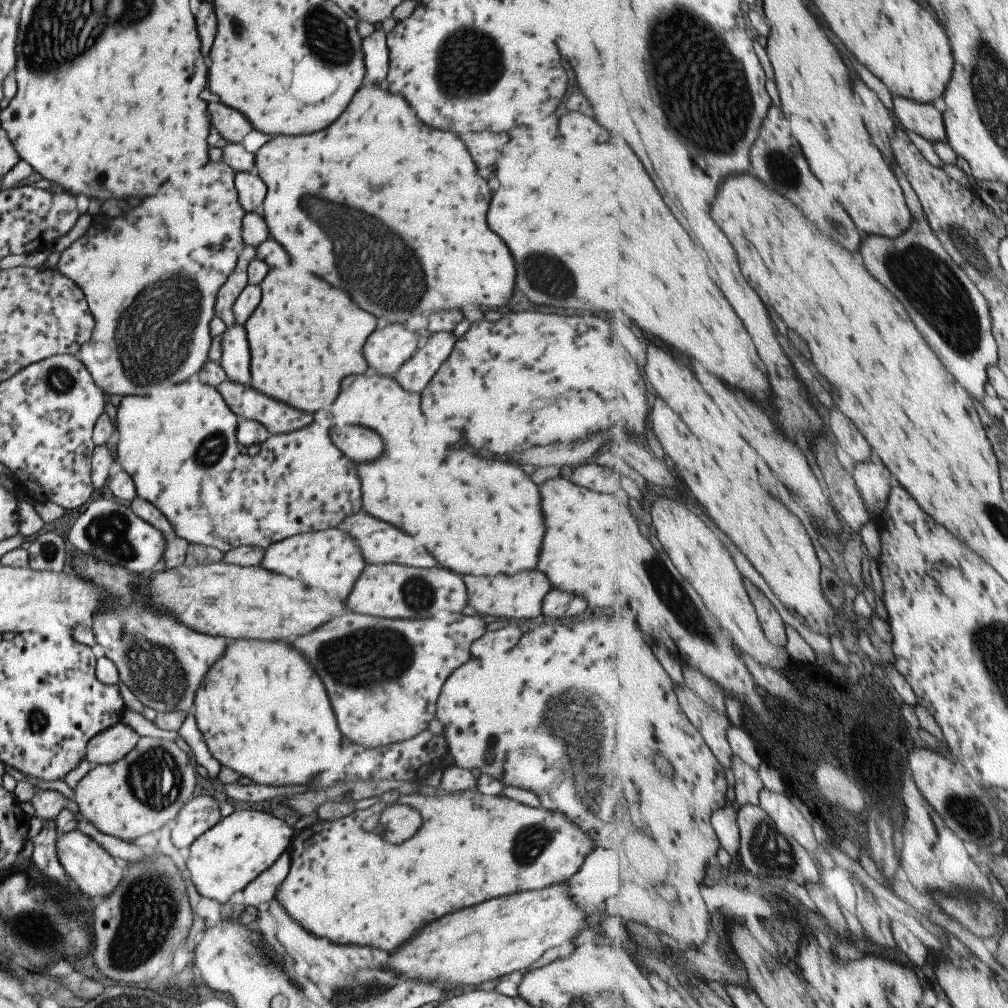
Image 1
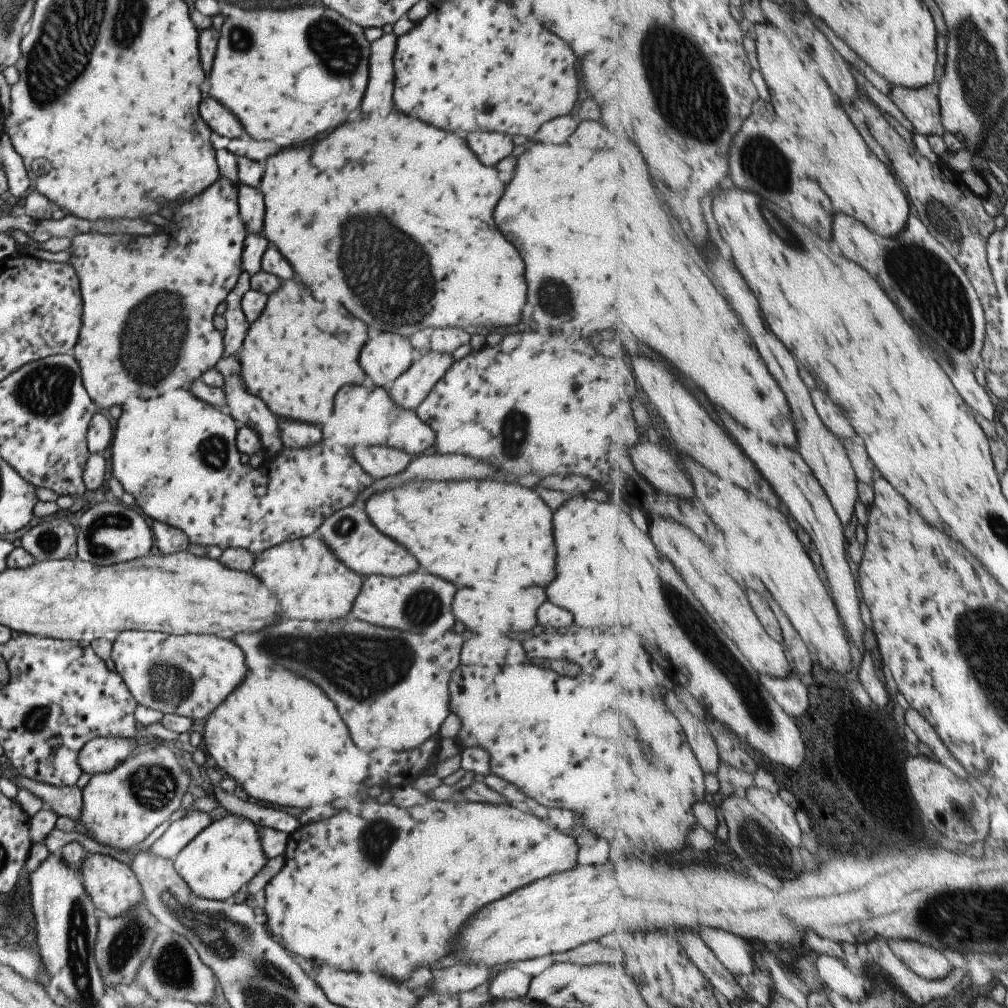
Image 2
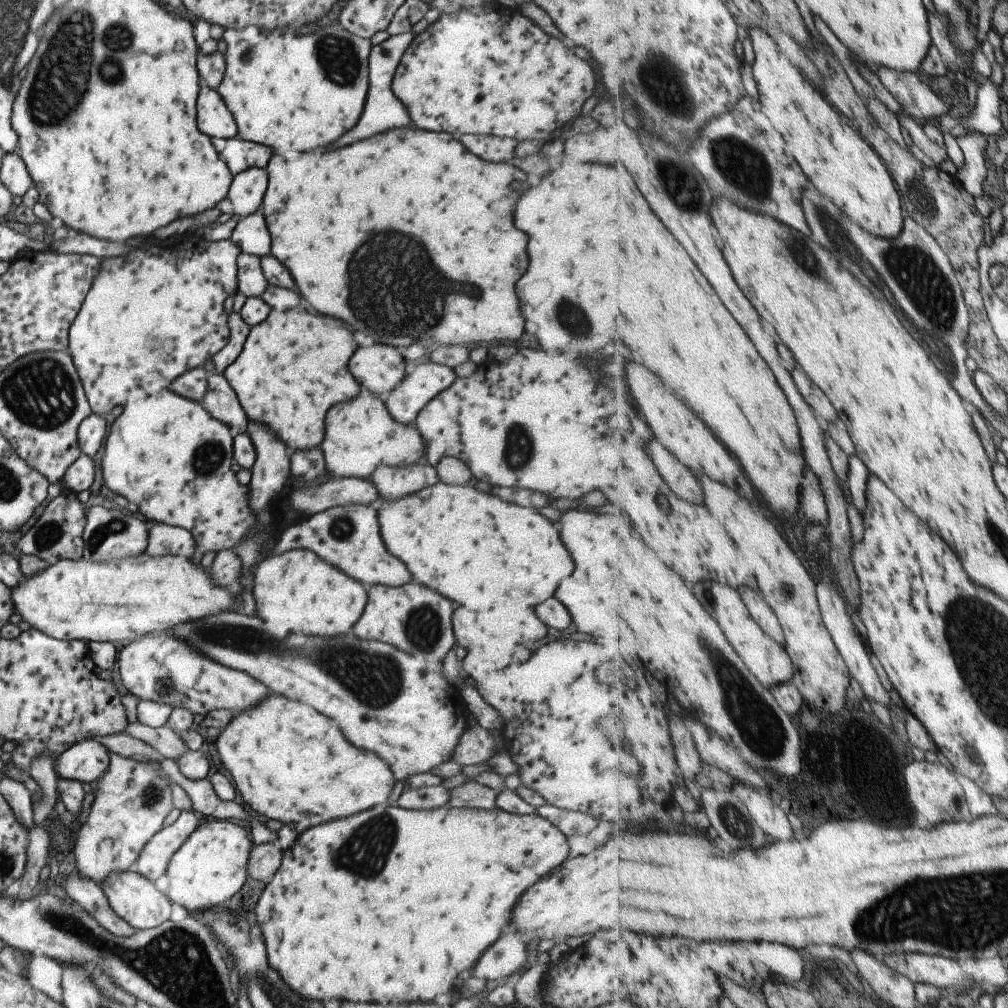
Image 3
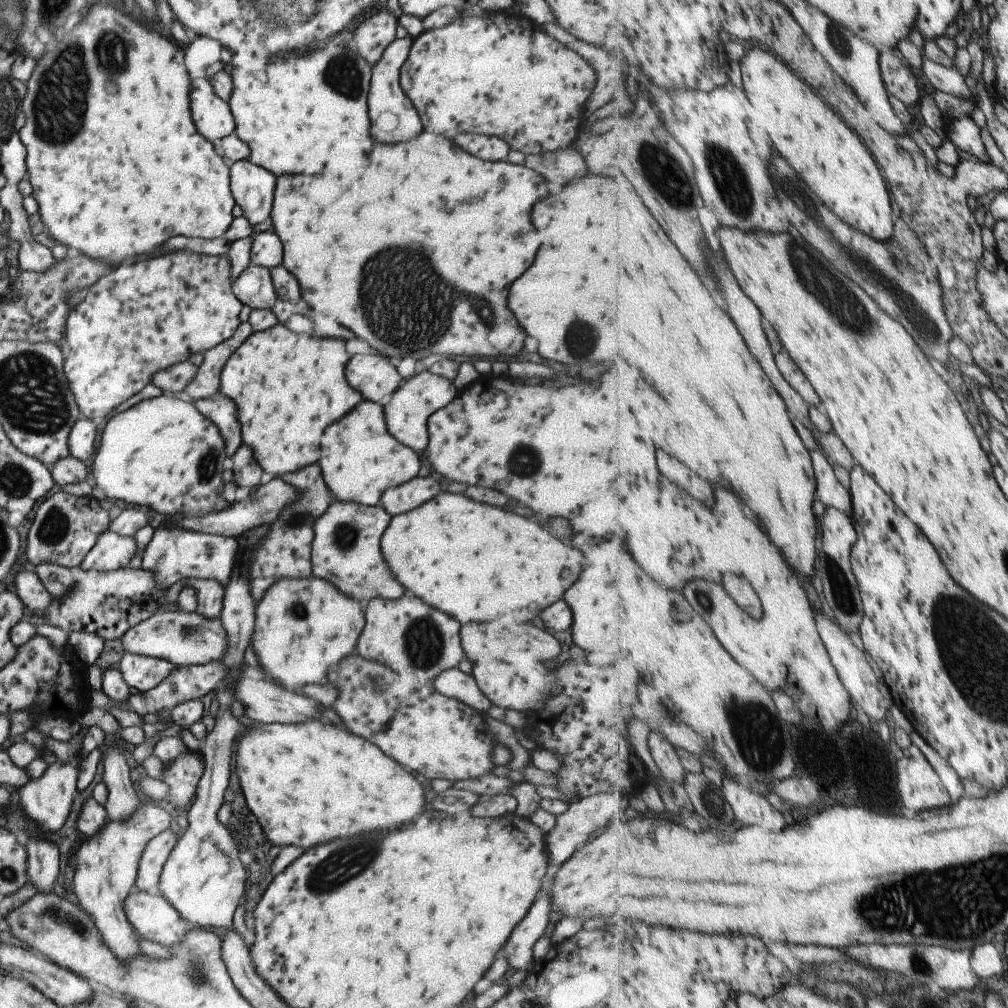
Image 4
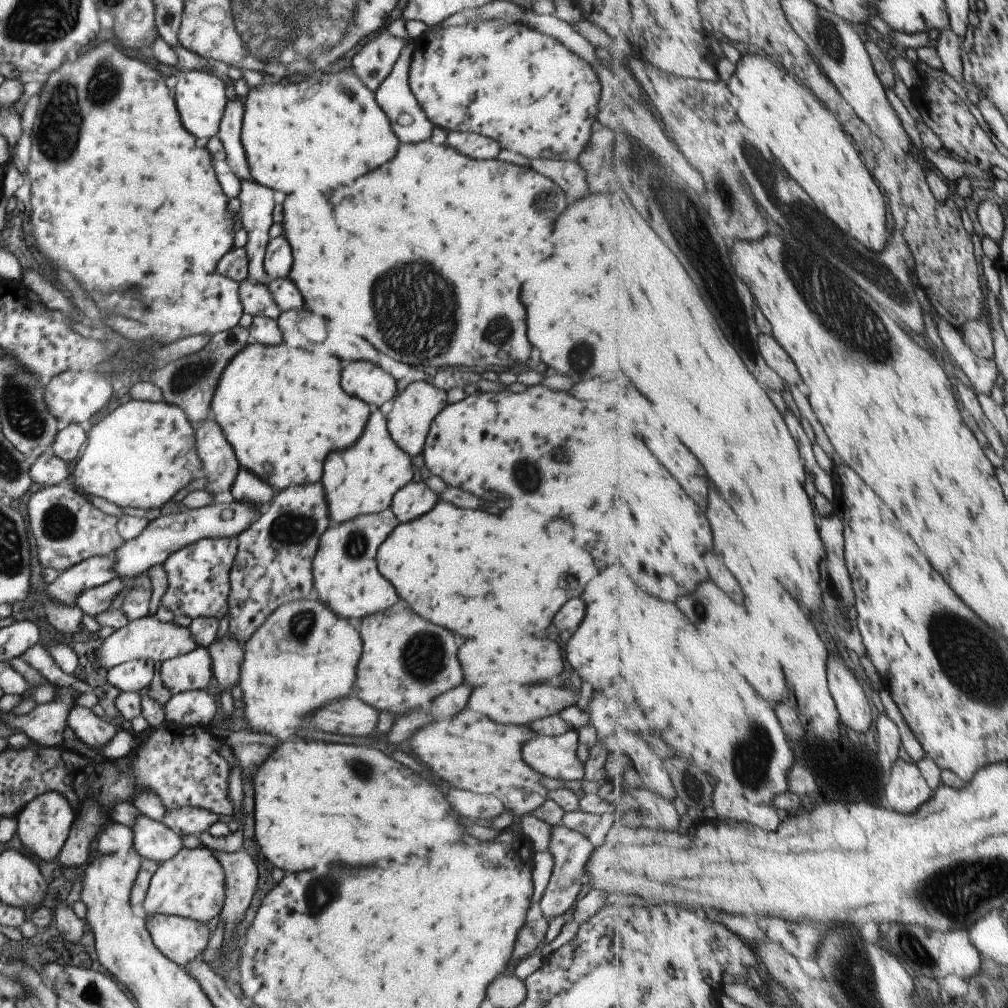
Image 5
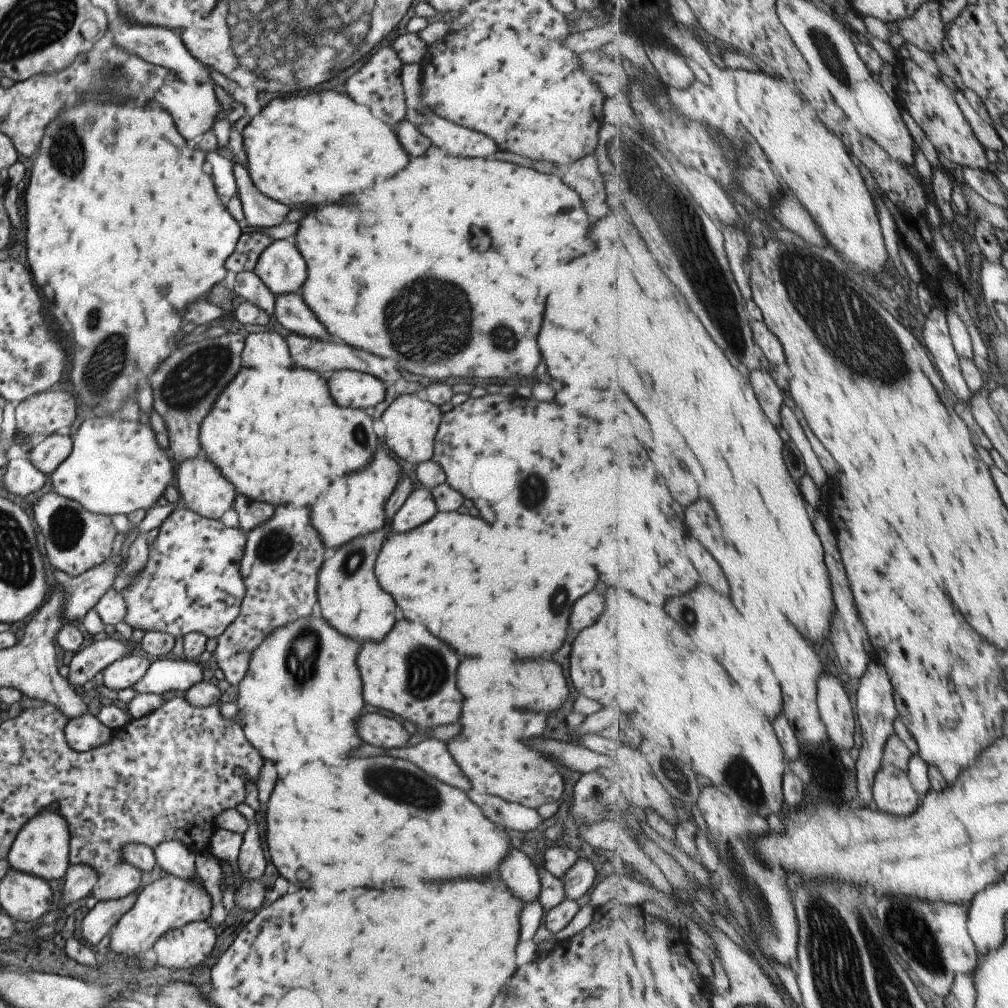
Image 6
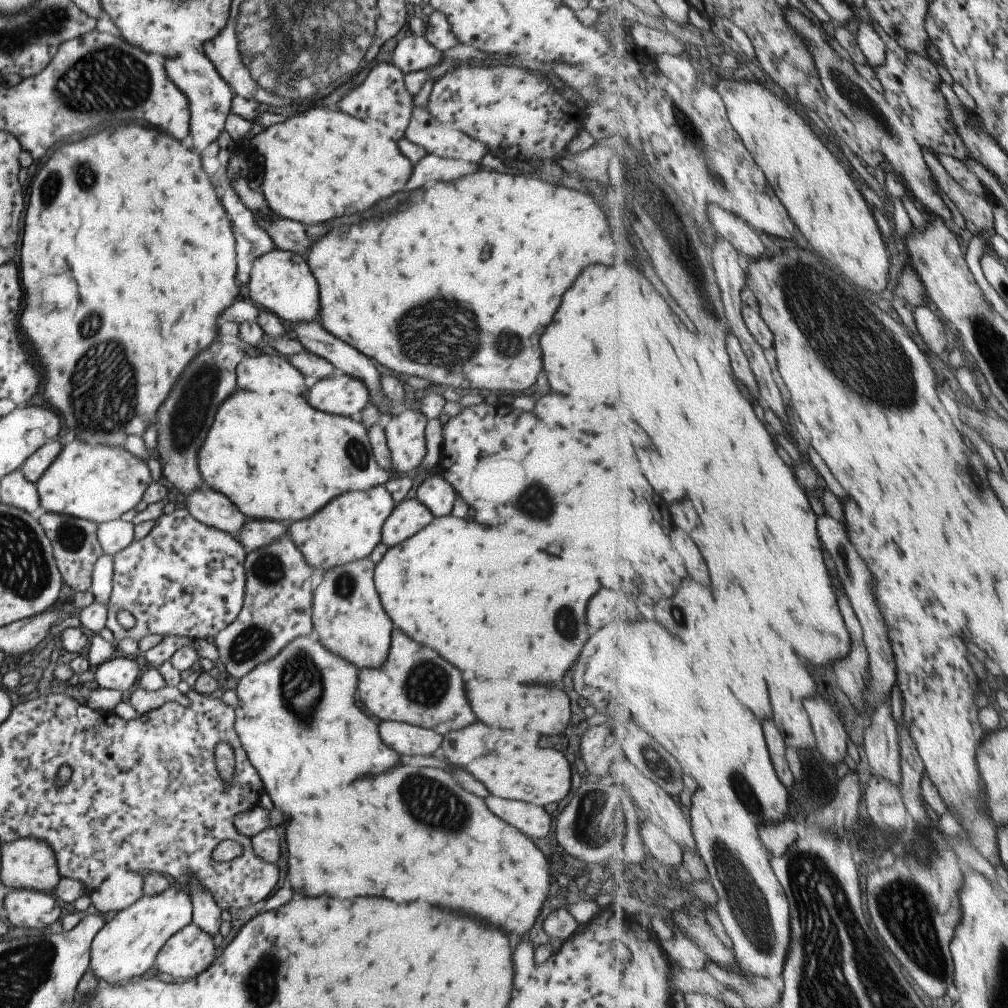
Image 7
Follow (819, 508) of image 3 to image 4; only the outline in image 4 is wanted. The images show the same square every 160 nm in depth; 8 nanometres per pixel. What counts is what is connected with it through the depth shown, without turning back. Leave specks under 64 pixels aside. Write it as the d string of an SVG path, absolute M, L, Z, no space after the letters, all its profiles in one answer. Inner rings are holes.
M811 451L813 456L814 471L816 472L817 481L817 498L827 507L834 507L837 510L850 515L853 513L851 502L851 492L842 484L833 463L823 452Z

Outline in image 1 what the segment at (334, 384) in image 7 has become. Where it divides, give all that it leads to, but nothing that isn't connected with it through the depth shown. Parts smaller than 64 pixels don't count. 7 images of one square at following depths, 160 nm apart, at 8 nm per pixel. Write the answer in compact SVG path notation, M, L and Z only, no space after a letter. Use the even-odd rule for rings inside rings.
M389 324L375 330L365 342L365 362L383 376L394 376L417 351L420 338L401 324Z

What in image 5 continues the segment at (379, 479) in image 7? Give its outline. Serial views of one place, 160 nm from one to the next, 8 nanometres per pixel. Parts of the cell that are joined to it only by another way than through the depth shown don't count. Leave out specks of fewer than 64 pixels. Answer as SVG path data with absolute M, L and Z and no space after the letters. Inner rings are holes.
M251 342L251 344L247 343L235 356L232 356L218 378L218 383L210 402L209 417L213 419L223 431L224 437L231 445L240 467L250 470L255 476L258 476L267 484L271 484L271 488L273 488L273 486L279 488L279 491L281 488L287 488L289 484L317 482L319 476L321 476L321 460L325 458L325 454L327 454L329 450L341 450L341 448L347 448L349 444L353 444L362 433L363 425L370 413L367 403L363 404L362 400L353 398L353 396L347 396L347 394L341 390L341 386L339 386L339 370L341 370L341 366L339 366L339 360L337 360L335 356L313 356L313 354L301 352L299 348L289 346L289 344L285 344L285 342L280 342L277 346L267 346L256 342Z

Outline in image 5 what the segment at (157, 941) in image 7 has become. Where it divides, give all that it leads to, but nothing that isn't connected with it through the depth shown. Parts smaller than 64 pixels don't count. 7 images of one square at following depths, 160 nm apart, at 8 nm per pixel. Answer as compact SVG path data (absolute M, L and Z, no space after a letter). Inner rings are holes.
M206 846L181 847L171 858L159 863L151 875L142 902L145 919L159 913L212 924L224 903L224 878L224 868Z

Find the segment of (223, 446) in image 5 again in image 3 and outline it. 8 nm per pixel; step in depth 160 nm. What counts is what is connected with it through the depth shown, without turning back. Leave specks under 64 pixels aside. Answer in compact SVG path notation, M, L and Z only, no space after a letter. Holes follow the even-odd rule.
M211 372L206 377L206 391L201 400L204 409L217 420L246 430L246 414L238 403L237 397L222 373Z

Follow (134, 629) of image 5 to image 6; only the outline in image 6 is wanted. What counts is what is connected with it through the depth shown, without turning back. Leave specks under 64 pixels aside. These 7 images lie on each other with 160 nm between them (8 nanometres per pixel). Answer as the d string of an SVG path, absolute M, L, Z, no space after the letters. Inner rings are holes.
M119 635L95 638L89 645L75 651L69 660L67 682L71 687L82 687L83 683L90 682L97 672L102 672L123 655L129 655L130 642L131 639L126 640Z

